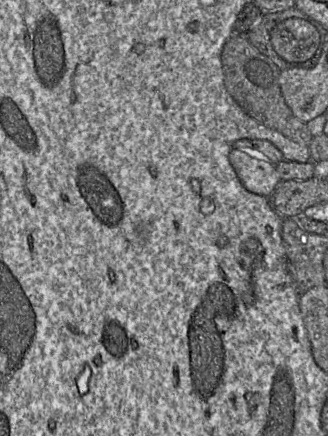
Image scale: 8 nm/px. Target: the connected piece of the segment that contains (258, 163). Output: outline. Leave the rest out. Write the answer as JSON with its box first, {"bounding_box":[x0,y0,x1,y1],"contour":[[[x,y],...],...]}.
{"bounding_box":[229,148,280,197],"contour":[[[232,148],[229,152],[229,161],[248,191],[269,197],[280,181],[280,177],[275,165],[262,156],[252,157],[244,150]]]}

